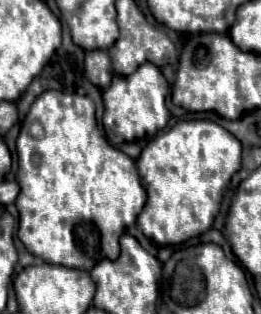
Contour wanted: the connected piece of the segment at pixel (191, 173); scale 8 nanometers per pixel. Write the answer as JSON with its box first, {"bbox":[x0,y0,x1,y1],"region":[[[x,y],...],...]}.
{"bbox":[137,120,241,246],"region":[[[209,120],[177,122],[173,128],[159,132],[148,141],[141,156],[137,158],[137,170],[147,190],[147,204],[137,218],[139,230],[157,246],[181,244],[189,238],[207,232],[215,220],[215,214],[219,212],[219,204],[231,176],[239,168],[241,168],[241,142],[215,122]]]}

